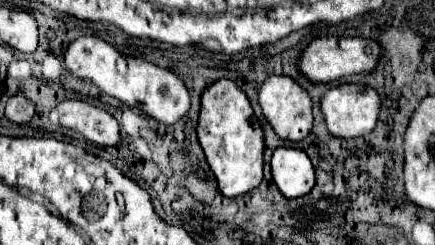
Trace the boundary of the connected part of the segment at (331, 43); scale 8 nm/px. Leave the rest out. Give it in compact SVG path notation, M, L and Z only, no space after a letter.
M319 37L319 39L313 39L309 43L309 47L303 51L299 67L305 73L305 77L309 77L311 81L331 83L331 81L339 81L343 77L371 73L371 69L375 69L375 65L379 63L379 57L383 57L383 45L379 45L377 41L357 39L357 37L351 37L351 39Z

